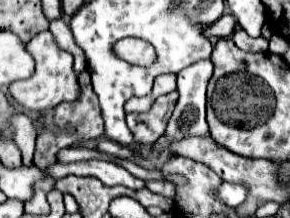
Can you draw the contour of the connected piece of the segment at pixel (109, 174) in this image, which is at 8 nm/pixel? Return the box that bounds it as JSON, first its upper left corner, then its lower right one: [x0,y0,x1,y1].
[49,160,145,190]

